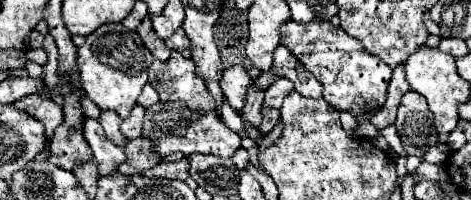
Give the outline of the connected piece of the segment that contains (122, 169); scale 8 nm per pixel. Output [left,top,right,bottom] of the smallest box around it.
[116,138,160,176]

